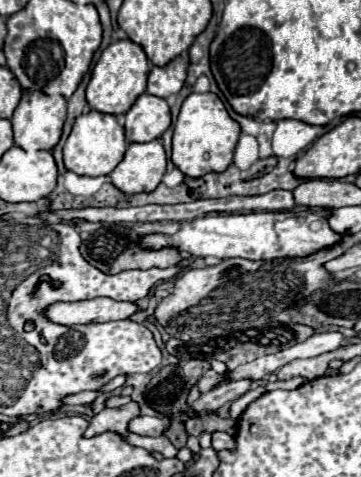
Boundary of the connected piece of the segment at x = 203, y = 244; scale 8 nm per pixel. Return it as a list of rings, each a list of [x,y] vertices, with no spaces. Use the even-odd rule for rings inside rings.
[[[293,210],[293,212],[249,212],[249,214],[215,214],[209,218],[195,218],[181,222],[181,230],[173,236],[169,234],[149,234],[141,238],[141,246],[159,250],[163,246],[175,246],[181,252],[191,252],[193,256],[215,256],[215,258],[247,258],[247,260],[273,260],[285,256],[311,256],[313,252],[325,250],[333,244],[341,242],[341,234],[329,228],[325,216],[307,212],[307,210]]]

